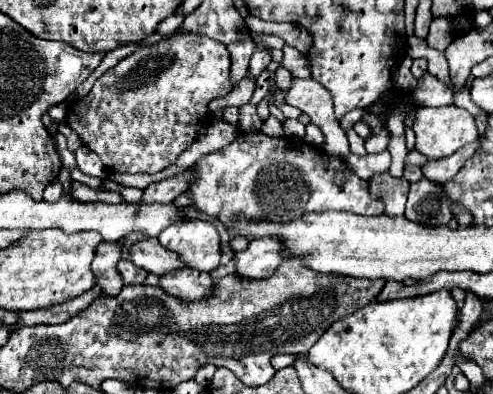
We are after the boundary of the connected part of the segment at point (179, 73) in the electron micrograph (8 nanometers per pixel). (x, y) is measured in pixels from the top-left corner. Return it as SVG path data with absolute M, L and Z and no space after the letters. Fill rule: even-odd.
M176 31L176 35L154 45L140 45L132 55L104 73L96 81L96 89L88 95L88 105L78 107L68 117L68 125L102 159L110 173L160 173L174 165L178 155L194 143L208 119L210 101L224 97L230 89L230 53L226 45L204 35Z

